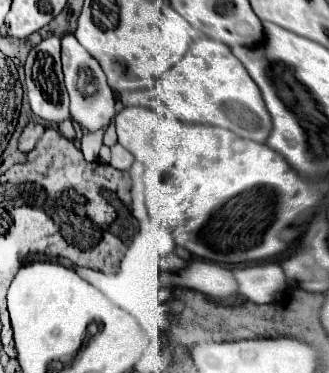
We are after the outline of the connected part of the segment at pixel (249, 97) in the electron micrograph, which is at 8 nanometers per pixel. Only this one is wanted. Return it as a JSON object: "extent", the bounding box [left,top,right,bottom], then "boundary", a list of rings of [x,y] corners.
{"extent":[156,37,272,143],"boundary":[[[208,37],[196,39],[192,41],[192,47],[186,51],[186,55],[172,65],[172,69],[184,69],[184,75],[182,71],[166,71],[160,81],[156,81],[156,87],[158,97],[178,121],[224,127],[238,137],[246,137],[256,143],[264,143],[268,139],[272,119],[264,107],[260,89],[224,43]]]}

